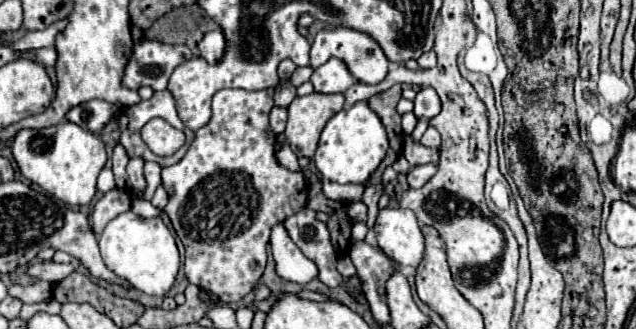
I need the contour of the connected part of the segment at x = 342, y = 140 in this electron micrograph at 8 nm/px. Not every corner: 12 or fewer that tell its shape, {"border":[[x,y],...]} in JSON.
{"border":[[365,101],[327,121],[313,161],[327,181],[365,183],[389,141]]}

